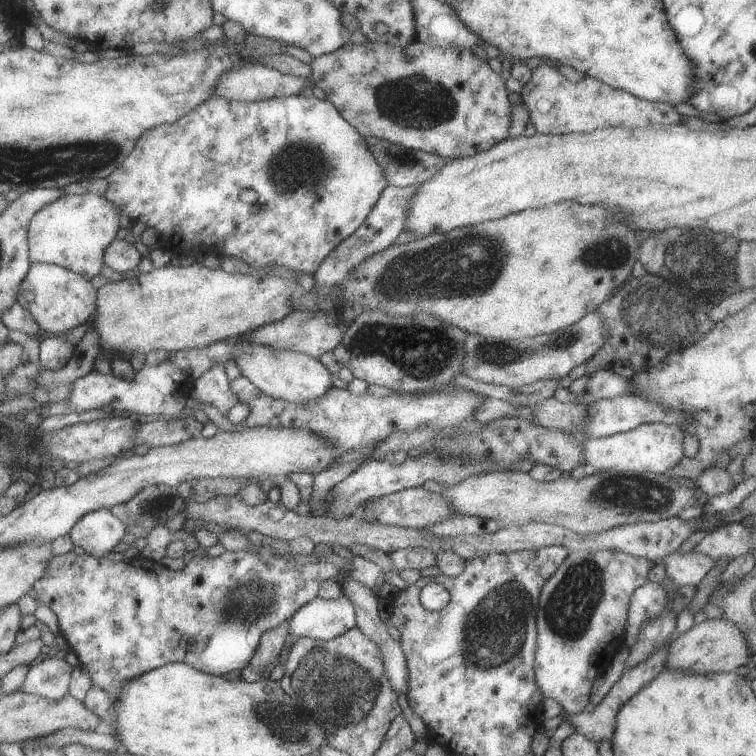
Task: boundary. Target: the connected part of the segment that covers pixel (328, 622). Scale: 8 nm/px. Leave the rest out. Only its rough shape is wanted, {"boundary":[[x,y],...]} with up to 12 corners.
{"boundary":[[349,596],[318,597],[292,619],[298,639],[332,640],[359,626]]}

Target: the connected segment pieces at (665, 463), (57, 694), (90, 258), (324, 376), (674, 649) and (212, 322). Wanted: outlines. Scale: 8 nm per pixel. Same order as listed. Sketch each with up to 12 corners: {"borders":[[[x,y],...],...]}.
{"borders":[[[644,423],[582,441],[589,470],[665,475],[684,431]],[[43,657],[21,690],[60,700],[71,693],[75,667]],[[67,194],[36,214],[32,262],[94,280],[122,228],[104,194]],[[242,342],[235,362],[266,394],[302,404],[334,388],[315,356]],[[706,619],[675,637],[665,666],[694,674],[752,666],[736,624]],[[170,265],[100,288],[102,349],[208,348],[296,312],[298,270]]]}

